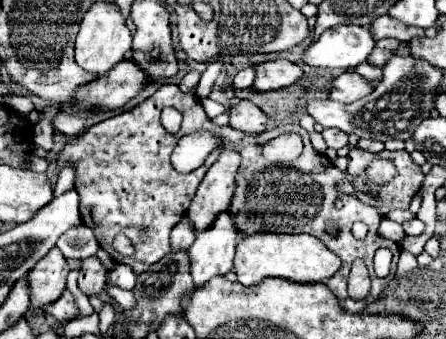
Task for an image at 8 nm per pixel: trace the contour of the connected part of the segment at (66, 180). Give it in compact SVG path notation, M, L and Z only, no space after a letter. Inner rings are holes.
M66 166L66 168L62 168L62 172L60 172L60 178L58 178L56 188L54 188L54 194L60 196L64 190L68 190L68 188L72 188L72 186L74 186L74 168L72 168L72 166Z

